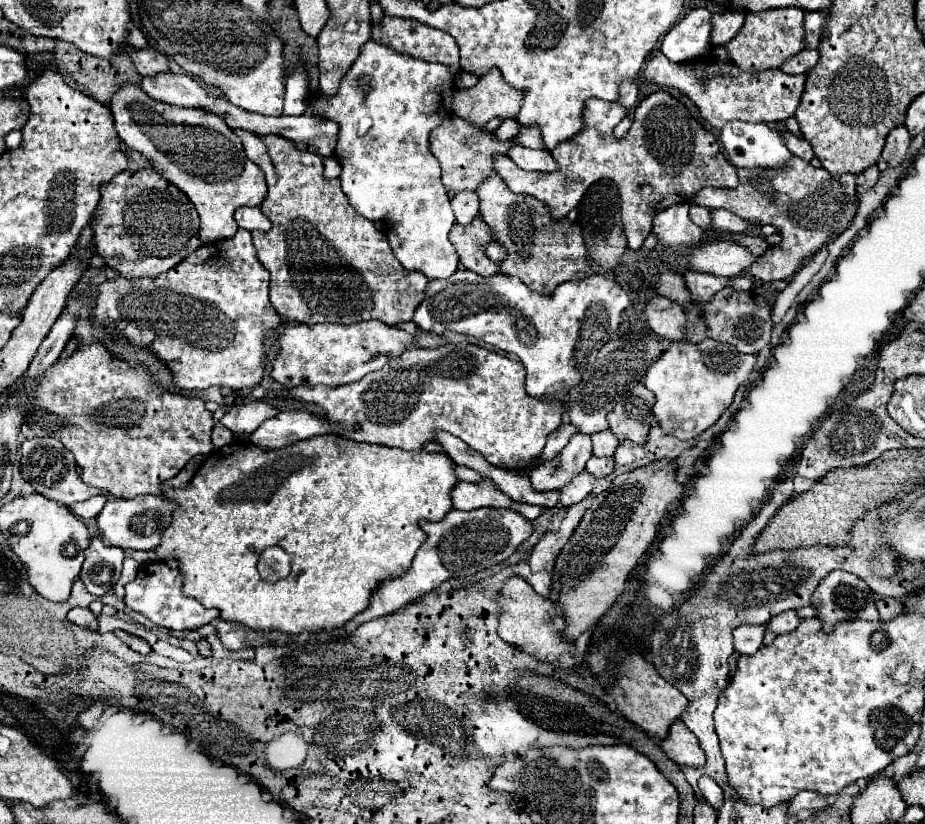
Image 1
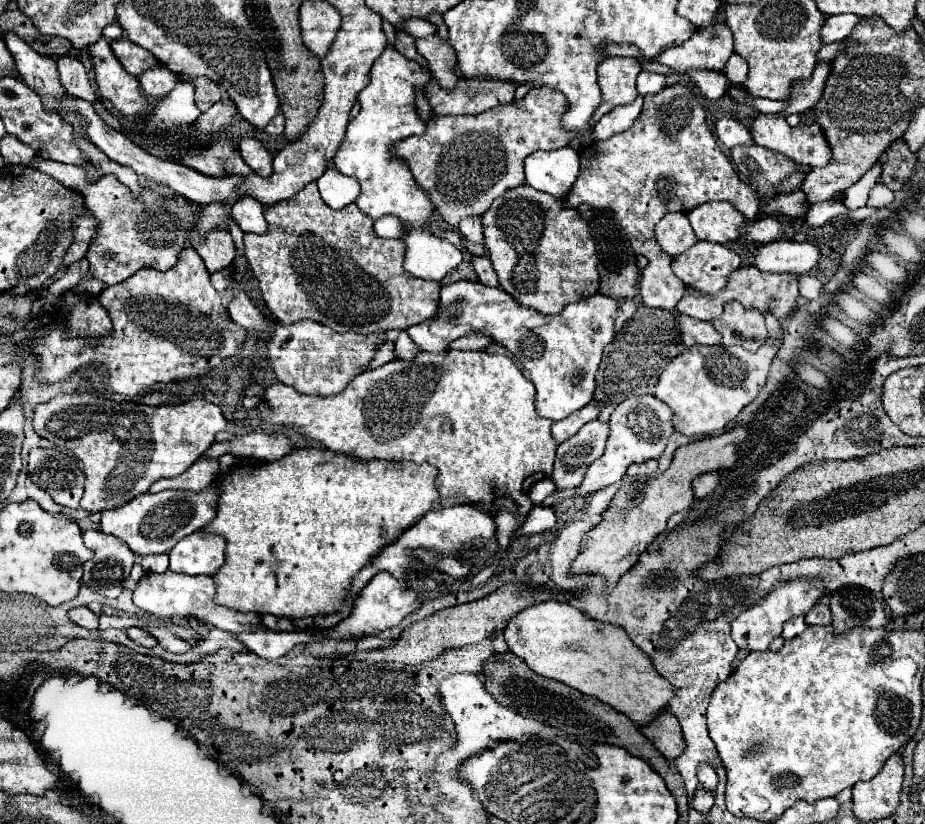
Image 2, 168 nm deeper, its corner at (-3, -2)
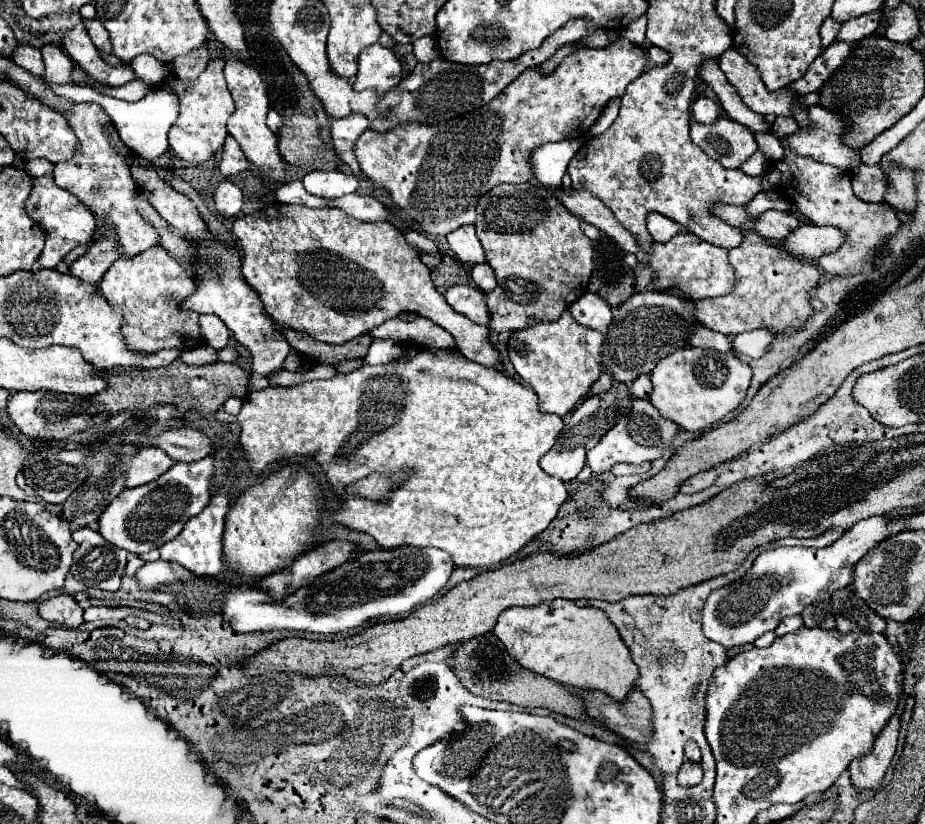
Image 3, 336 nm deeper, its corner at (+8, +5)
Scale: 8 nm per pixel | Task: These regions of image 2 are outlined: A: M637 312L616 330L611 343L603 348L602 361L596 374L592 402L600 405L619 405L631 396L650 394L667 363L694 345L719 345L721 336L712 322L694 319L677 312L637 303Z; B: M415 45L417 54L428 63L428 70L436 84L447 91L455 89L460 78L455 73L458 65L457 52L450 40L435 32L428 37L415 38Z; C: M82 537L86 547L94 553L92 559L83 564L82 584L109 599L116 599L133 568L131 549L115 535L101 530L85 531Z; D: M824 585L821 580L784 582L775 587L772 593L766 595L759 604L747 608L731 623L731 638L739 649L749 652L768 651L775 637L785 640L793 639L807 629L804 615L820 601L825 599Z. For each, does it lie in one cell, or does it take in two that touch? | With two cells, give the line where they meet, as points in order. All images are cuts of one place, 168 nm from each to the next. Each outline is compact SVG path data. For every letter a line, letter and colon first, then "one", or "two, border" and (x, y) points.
A: two, border (672, 310), (680, 332), (680, 344), (684, 349)
B: one
C: one
D: two, border (803, 616), (798, 615), (789, 618), (781, 626), (780, 636)

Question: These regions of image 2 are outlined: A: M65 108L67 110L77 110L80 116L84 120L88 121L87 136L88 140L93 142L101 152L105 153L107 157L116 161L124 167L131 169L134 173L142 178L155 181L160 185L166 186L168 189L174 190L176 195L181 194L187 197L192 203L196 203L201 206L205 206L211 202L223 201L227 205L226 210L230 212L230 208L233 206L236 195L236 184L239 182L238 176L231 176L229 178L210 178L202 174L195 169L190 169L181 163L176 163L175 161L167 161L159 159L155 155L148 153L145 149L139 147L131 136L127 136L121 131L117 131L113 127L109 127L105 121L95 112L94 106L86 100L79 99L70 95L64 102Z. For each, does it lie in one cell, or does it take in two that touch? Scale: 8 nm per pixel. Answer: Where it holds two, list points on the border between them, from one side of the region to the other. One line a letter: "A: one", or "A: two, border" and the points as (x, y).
A: one

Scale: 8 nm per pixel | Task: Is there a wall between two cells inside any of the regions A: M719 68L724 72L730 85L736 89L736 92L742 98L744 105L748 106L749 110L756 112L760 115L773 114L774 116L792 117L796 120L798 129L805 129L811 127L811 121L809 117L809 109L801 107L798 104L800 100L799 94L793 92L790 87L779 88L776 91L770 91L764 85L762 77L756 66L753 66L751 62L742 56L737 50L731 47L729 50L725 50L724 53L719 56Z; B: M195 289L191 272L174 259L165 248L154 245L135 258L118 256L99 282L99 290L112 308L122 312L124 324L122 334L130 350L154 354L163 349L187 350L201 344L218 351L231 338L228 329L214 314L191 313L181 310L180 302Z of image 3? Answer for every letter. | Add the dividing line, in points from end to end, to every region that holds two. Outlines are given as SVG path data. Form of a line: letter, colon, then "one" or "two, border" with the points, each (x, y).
A: one
B: two, border (199, 315), (197, 320), (202, 343)

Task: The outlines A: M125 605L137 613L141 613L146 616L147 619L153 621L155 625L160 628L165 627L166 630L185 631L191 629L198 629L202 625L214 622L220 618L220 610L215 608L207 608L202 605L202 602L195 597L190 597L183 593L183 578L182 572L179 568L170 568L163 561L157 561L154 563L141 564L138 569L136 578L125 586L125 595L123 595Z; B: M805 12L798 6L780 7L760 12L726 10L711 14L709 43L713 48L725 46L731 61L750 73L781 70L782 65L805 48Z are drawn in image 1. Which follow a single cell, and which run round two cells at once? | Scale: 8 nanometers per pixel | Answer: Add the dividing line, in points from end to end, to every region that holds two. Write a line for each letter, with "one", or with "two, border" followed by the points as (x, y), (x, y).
A: one
B: two, border (745, 12), (743, 23), (735, 35), (724, 45)

